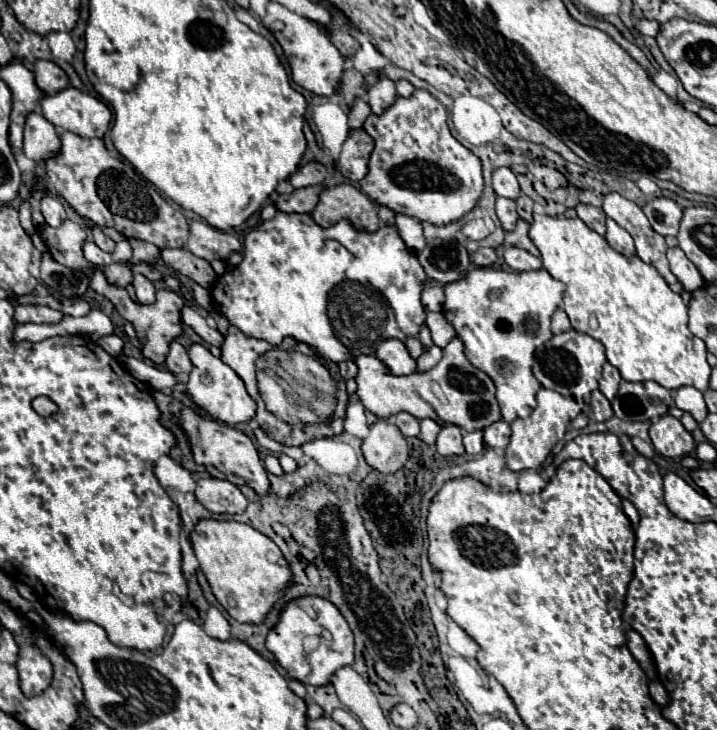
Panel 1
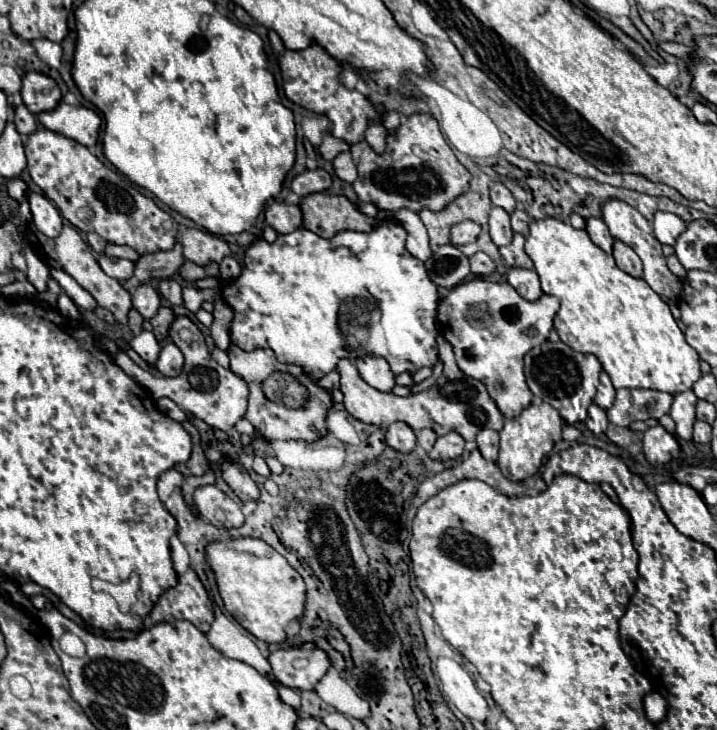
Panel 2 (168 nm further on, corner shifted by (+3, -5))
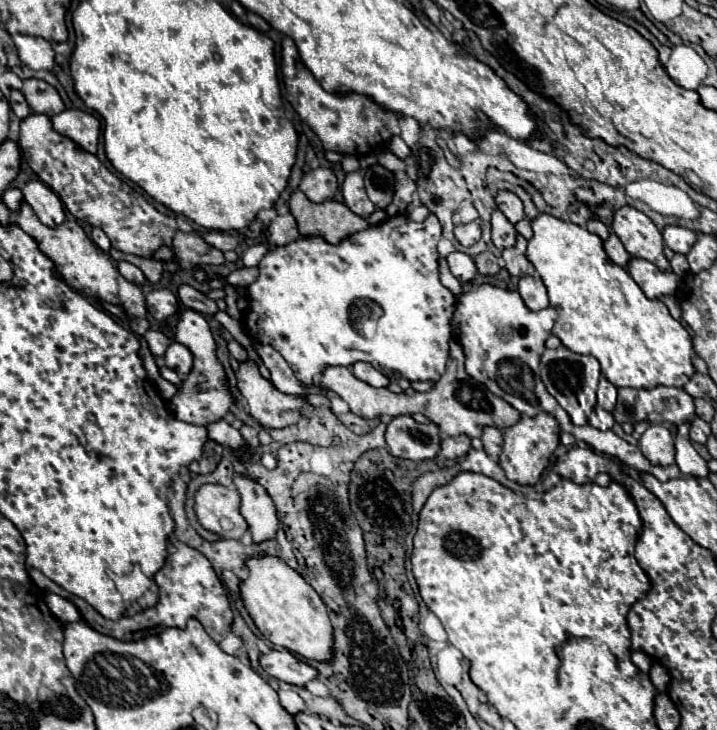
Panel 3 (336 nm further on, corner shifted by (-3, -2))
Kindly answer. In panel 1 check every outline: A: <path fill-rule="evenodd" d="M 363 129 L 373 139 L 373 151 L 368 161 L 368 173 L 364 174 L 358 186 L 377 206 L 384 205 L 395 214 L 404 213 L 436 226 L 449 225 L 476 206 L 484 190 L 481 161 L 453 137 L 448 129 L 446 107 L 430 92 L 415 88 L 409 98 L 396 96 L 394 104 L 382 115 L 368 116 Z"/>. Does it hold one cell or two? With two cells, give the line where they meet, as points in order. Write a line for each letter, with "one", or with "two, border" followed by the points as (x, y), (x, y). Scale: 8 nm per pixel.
A: one

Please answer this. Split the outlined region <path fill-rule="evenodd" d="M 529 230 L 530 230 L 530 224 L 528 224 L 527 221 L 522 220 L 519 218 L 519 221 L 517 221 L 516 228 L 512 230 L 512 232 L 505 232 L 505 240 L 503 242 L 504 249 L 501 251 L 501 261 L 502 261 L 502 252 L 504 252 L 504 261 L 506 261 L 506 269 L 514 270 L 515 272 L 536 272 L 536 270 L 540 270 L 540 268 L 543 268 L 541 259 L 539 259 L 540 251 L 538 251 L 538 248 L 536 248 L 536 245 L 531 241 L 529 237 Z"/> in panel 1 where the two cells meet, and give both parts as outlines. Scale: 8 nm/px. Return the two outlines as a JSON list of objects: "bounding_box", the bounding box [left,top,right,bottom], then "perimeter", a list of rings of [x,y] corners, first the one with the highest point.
[{"bounding_box":[503,218,540,258],"perimeter":[[[519,218],[516,228],[512,232],[505,232],[505,240],[503,242],[504,248],[507,247],[519,247],[539,258],[540,251],[536,248],[536,245],[531,241],[529,237],[530,224],[527,221]]]},{"bounding_box":[501,247,543,272],"perimeter":[[[507,247],[502,249],[501,251],[501,261],[502,261],[502,252],[504,252],[504,261],[506,261],[506,269],[514,270],[515,272],[536,272],[536,270],[540,270],[540,268],[543,268],[541,259],[534,257],[534,255],[531,255],[531,253],[528,253],[528,251],[525,251],[524,249],[520,249],[519,247]]]}]

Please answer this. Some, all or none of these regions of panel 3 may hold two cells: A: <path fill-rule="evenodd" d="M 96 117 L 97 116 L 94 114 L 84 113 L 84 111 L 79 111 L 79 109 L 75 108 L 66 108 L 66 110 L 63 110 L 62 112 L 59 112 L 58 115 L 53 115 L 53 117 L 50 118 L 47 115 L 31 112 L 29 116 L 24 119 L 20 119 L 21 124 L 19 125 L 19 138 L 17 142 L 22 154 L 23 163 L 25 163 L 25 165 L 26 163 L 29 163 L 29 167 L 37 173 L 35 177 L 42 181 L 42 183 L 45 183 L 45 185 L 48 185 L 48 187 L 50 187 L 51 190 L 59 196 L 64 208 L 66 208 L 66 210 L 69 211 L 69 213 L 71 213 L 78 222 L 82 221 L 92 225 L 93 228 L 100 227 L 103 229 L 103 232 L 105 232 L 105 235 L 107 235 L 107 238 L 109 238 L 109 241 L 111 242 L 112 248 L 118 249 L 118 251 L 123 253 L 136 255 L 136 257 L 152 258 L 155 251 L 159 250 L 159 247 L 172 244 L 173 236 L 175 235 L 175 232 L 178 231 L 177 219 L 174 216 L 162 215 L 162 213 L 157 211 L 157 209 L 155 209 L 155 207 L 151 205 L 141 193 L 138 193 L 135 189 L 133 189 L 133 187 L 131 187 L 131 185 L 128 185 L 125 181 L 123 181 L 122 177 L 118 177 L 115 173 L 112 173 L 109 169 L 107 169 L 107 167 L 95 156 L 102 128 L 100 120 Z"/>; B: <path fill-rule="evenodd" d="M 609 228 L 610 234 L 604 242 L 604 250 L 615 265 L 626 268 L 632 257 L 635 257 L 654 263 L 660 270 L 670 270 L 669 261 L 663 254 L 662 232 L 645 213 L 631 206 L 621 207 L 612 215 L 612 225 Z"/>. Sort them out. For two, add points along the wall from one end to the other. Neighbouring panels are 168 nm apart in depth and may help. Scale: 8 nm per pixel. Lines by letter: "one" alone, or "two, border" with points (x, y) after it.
A: two, border (50, 117), (51, 125), (60, 134), (70, 138), (80, 148), (94, 154)
B: two, border (610, 232), (618, 238), (632, 256)

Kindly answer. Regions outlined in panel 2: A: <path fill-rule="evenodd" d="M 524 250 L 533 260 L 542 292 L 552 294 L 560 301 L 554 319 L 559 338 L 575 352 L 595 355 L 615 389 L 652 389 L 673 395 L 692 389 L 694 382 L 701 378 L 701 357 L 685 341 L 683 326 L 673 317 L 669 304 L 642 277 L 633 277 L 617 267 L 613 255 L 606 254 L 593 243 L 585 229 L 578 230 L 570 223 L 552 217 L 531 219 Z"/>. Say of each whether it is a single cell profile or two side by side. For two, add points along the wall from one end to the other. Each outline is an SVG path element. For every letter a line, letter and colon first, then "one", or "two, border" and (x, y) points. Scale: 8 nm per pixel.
A: one

